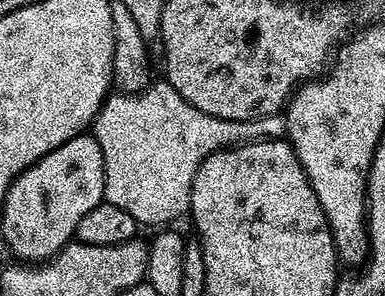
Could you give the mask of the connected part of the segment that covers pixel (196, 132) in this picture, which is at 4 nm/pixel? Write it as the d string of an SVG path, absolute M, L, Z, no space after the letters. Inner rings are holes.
M166 80L151 83L141 93L112 94L105 100L94 121L94 135L103 152L105 169L105 201L125 209L136 220L140 216L140 186L154 186L154 216L160 212L160 188L162 188L162 218L172 216L179 219L191 207L193 180L201 162L215 152L227 147L251 143L258 139L281 139L287 135L288 121L282 114L253 117L247 120L220 119L198 110L188 100L182 98L172 84ZM156 158L162 158L162 186L160 186L160 166Z

